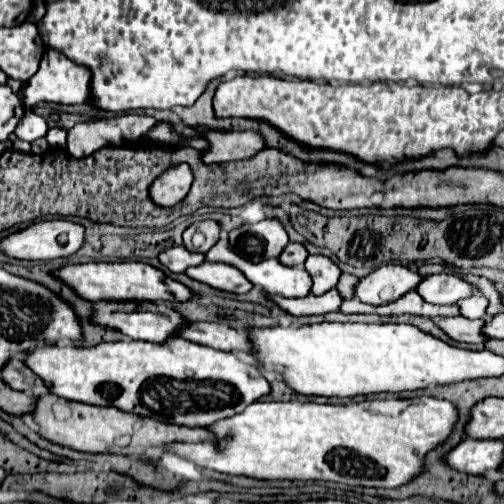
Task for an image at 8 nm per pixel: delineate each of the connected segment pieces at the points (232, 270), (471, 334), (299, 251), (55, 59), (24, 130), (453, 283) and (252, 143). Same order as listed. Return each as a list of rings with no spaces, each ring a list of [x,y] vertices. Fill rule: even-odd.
[[[202,263],[198,267],[190,267],[186,271],[188,277],[202,281],[214,289],[230,291],[230,293],[248,293],[254,285],[236,269],[234,265],[222,265],[222,263]]]
[[[458,315],[458,317],[448,317],[444,321],[438,323],[440,329],[446,331],[446,335],[450,335],[454,341],[460,341],[460,343],[484,343],[488,341],[484,337],[484,319],[476,319],[476,321],[468,321],[466,317]]]
[[[288,243],[280,255],[280,263],[288,265],[288,267],[296,267],[296,265],[302,265],[306,261],[306,257],[308,257],[308,251],[304,245]]]
[[[50,49],[50,53],[44,53],[40,61],[40,69],[36,75],[32,75],[24,89],[22,89],[22,101],[28,109],[32,109],[36,103],[64,103],[64,105],[76,105],[76,103],[88,103],[92,95],[92,73],[84,65],[76,65],[62,53]]]
[[[26,110],[24,117],[18,123],[16,127],[16,139],[22,139],[22,141],[36,141],[40,137],[44,137],[48,131],[48,123],[42,116],[37,115],[33,110]]]
[[[454,273],[428,275],[416,289],[428,303],[434,305],[454,305],[464,297],[480,295],[480,289]]]
[[[214,131],[206,135],[210,149],[202,153],[204,163],[226,163],[252,159],[266,147],[266,141],[260,131]]]

